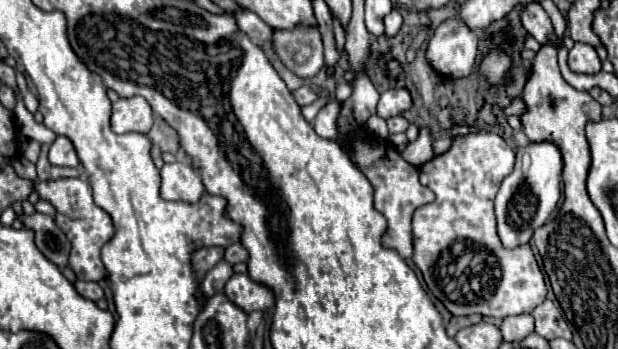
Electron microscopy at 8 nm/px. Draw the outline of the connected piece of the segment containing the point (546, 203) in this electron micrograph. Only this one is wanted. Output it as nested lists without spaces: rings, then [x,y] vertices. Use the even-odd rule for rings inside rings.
[[[528,143],[516,149],[514,171],[504,177],[500,191],[496,195],[496,219],[498,219],[498,237],[504,247],[524,245],[532,239],[532,233],[548,221],[556,209],[562,195],[562,153],[550,143]]]

